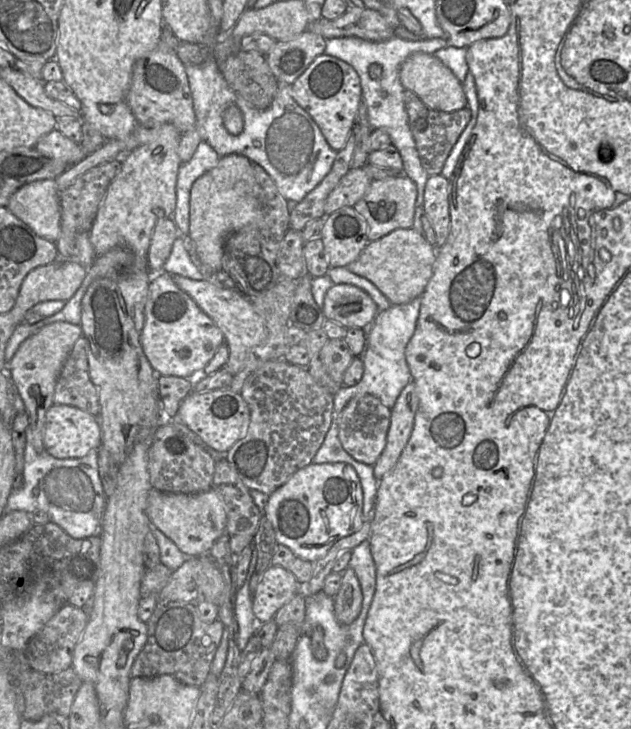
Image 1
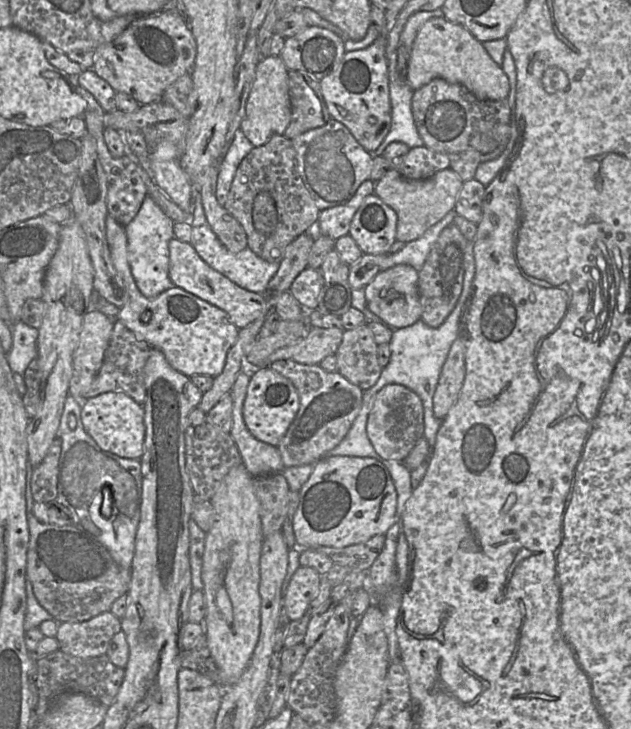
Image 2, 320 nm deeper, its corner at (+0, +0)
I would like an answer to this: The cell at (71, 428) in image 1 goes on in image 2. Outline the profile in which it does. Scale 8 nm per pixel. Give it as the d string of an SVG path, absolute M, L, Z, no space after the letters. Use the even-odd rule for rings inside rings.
M106 392L85 401L81 411L85 431L98 446L122 458L140 459L144 451L143 405L121 392Z

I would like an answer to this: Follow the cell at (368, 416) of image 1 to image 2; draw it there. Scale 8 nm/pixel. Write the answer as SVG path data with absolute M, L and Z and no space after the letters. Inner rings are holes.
M388 384L375 396L366 423L367 436L376 453L385 460L404 461L424 438L424 409L419 396L401 384Z

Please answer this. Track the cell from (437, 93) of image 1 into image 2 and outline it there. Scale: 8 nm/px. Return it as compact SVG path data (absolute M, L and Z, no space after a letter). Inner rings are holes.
M444 17L431 18L422 25L408 59L407 82L414 91L435 78L460 84L480 100L502 100L510 93L507 75L490 57L483 44L466 28Z

